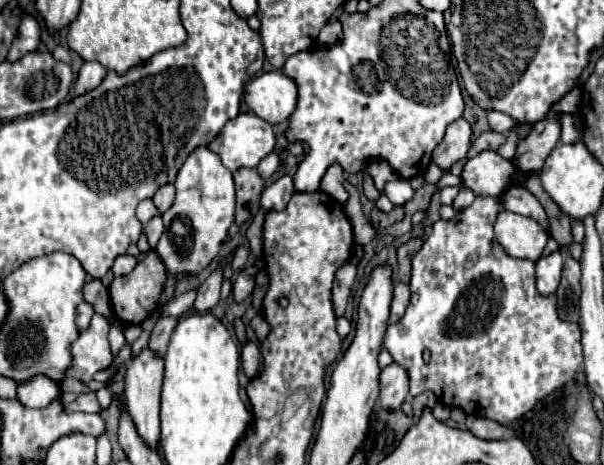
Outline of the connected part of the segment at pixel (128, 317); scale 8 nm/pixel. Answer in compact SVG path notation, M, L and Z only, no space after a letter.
M159 216L151 218L145 226L145 234L149 238L149 246L151 250L147 252L145 260L141 260L135 270L127 276L121 276L121 278L115 278L109 286L109 294L111 294L111 306L113 306L113 312L115 316L125 322L125 324L141 324L151 312L157 310L157 304L159 304L159 296L161 296L161 290L163 290L163 284L165 284L165 266L161 262L161 258L157 256L155 252L155 246L163 234L163 222Z

